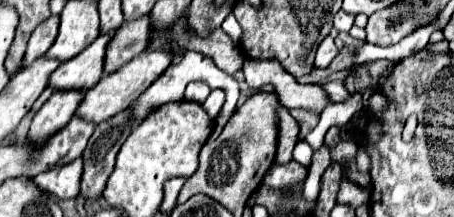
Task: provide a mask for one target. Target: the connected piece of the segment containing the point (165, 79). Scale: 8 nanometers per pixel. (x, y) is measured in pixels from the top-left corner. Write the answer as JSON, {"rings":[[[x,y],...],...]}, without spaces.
{"rings":[[[186,51],[184,59],[182,59],[176,67],[168,67],[168,69],[166,69],[166,71],[164,71],[164,73],[162,73],[162,75],[146,89],[146,91],[144,91],[144,93],[128,107],[128,117],[130,117],[134,123],[144,121],[156,107],[160,107],[160,105],[170,101],[182,101],[188,83],[190,83],[190,81],[200,80],[204,81],[204,83],[208,83],[212,89],[216,89],[216,87],[226,89],[226,99],[228,99],[228,119],[230,119],[230,115],[232,115],[234,109],[236,109],[236,101],[238,101],[238,83],[236,83],[236,79],[234,79],[232,75],[220,71],[220,69],[216,67],[216,63],[212,63],[210,57],[206,57],[204,53],[198,53],[198,51]]]}

